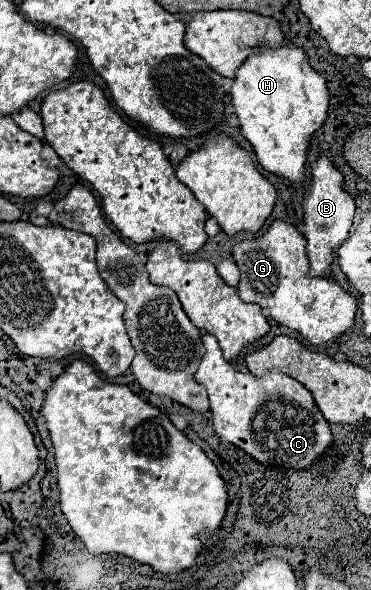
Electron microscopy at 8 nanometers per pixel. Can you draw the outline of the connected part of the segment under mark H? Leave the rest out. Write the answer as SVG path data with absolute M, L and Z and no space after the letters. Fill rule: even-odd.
M284 45L278 49L272 47L260 47L254 55L250 55L236 71L234 83L230 87L232 101L236 115L240 119L242 135L250 141L258 163L290 181L302 181L304 179L304 163L306 163L306 149L310 135L322 127L328 113L328 89L324 77L312 69L306 53L298 45Z

